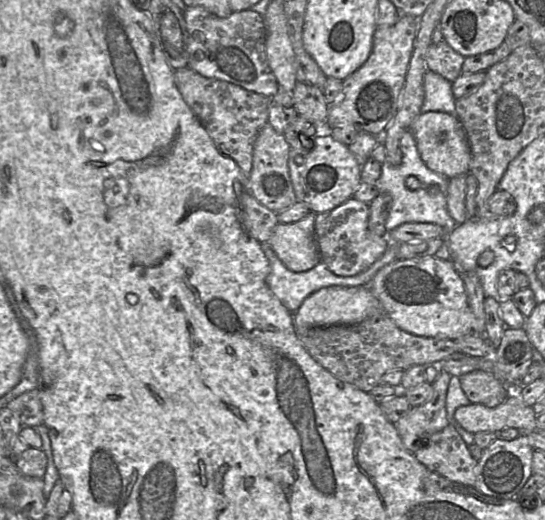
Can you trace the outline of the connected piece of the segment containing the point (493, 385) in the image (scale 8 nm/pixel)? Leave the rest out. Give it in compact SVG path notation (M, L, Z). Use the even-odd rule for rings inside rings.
M474 370L460 376L461 387L470 403L493 408L507 398L507 386L492 373Z

